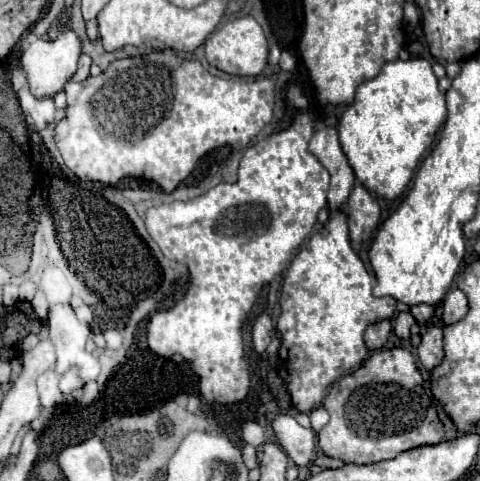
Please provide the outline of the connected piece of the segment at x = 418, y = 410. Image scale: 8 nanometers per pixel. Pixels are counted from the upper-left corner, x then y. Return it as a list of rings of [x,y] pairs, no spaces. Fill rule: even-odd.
[[[396,347],[390,351],[388,349],[376,351],[368,361],[364,361],[360,369],[342,377],[326,395],[324,407],[330,413],[330,421],[318,433],[318,449],[324,455],[332,459],[340,459],[344,463],[370,465],[370,463],[394,459],[402,451],[408,451],[420,445],[434,445],[444,439],[444,425],[438,417],[432,397],[424,391],[420,369],[416,367],[412,353],[402,347]]]

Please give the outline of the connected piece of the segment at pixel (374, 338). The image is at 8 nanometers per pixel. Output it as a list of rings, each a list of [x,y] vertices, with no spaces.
[[[380,321],[380,323],[374,323],[366,329],[364,333],[364,341],[366,341],[366,347],[370,351],[376,351],[376,349],[382,349],[388,341],[388,335],[390,335],[390,321]]]

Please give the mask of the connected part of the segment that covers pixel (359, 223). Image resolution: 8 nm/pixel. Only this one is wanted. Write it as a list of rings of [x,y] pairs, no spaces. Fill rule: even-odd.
[[[360,183],[354,185],[354,189],[346,201],[344,213],[348,217],[348,229],[350,229],[350,237],[354,241],[366,241],[374,233],[374,229],[378,227],[378,221],[380,221],[378,201]]]

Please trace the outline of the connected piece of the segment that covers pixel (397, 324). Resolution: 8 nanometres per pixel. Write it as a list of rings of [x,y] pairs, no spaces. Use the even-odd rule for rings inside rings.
[[[398,313],[394,319],[394,333],[400,339],[410,339],[410,327],[416,323],[416,319],[410,313]]]

